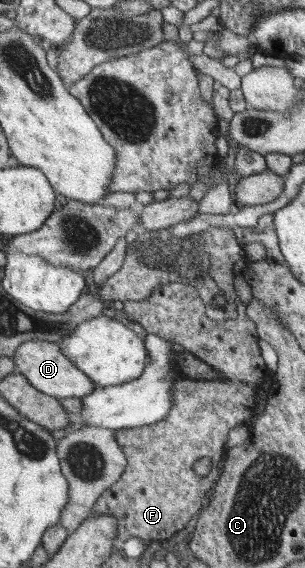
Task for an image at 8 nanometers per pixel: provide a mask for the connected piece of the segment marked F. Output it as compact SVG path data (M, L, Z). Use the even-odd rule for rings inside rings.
M210 227L207 231L189 236L191 247L198 247L199 252L191 255L191 251L184 250L179 254L180 273L175 280L180 280L184 273L188 278L193 276L193 269L200 274L196 261L209 260L206 266L209 264L209 276L218 285L215 291L225 293L233 301L230 308L233 311L237 309L237 318L221 321L210 319L209 305L205 305L199 296L201 291L184 279L181 284L172 282L161 285L149 301L137 301L137 305L129 305L129 309L141 317L140 321L136 321L139 327L145 327L146 331L159 334L169 342L183 345L223 376L220 379L197 380L185 377L172 389L174 407L169 410L167 418L140 428L116 430L118 444L128 464L121 477L99 496L91 513L91 516L116 517L116 549L121 548L129 538L161 542L165 537L167 540L175 531L183 529L187 521L193 521L197 513L201 513L205 507L205 494L214 487L220 475L216 465L229 449L229 437L233 437L233 429L237 429L237 425L247 425L249 418L258 416L263 407L263 401L257 401L258 385L265 380L272 380L272 374L260 352L259 341L262 339L256 321L246 315L246 306L239 300L233 286L236 277L233 267L236 261L245 257L245 251L233 230L229 227ZM201 457L212 459L213 466L207 476L197 479L193 473L193 463Z

